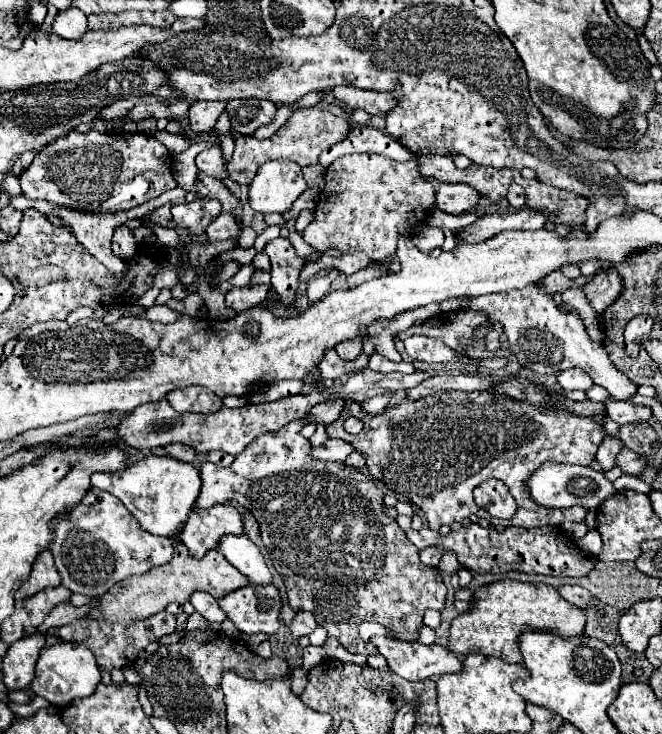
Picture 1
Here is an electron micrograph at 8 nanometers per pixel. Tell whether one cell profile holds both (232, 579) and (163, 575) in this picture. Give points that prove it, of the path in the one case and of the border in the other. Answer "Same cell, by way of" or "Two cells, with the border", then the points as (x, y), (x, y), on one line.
Same cell, by way of (218, 577), (202, 574), (166, 578)

